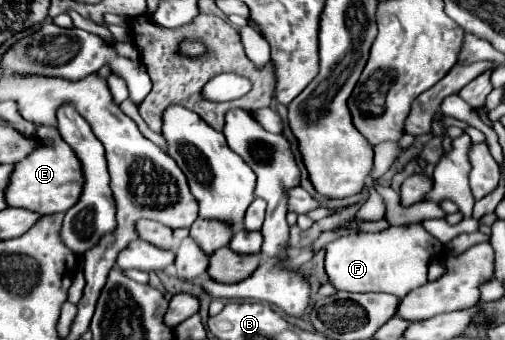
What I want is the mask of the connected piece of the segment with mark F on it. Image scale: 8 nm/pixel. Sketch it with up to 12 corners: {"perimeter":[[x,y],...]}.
{"perimeter":[[421,222],[327,244],[337,290],[403,298],[445,246]]}

